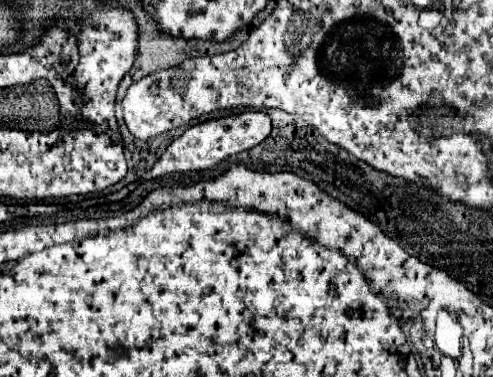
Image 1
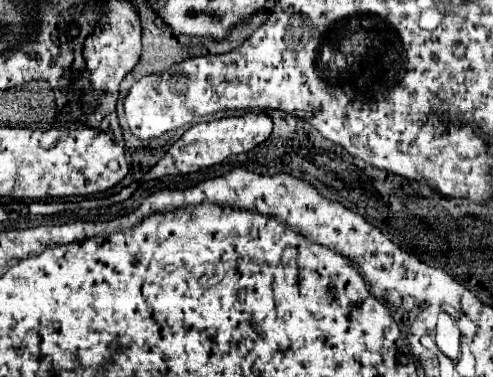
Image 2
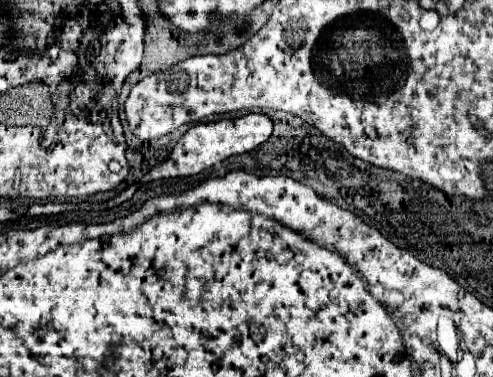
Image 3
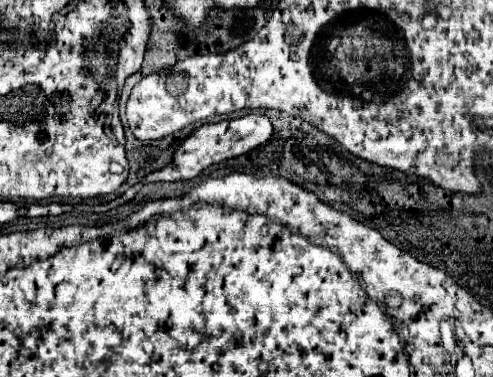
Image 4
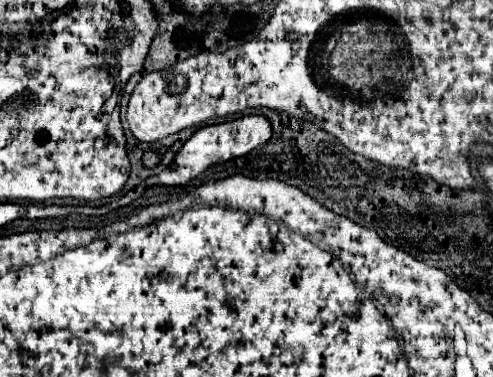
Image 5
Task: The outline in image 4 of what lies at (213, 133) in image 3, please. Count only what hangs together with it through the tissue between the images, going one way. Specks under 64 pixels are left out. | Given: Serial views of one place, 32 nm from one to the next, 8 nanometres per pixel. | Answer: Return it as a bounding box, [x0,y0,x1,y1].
[142,114,272,185]

